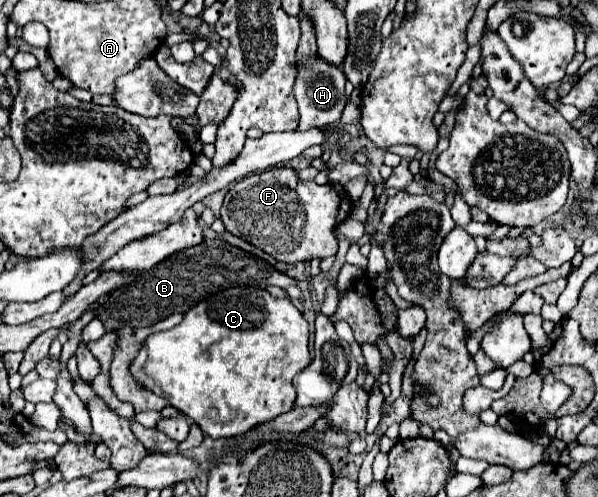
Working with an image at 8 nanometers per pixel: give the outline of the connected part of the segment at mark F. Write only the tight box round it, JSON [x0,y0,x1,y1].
[220,166,352,264]

